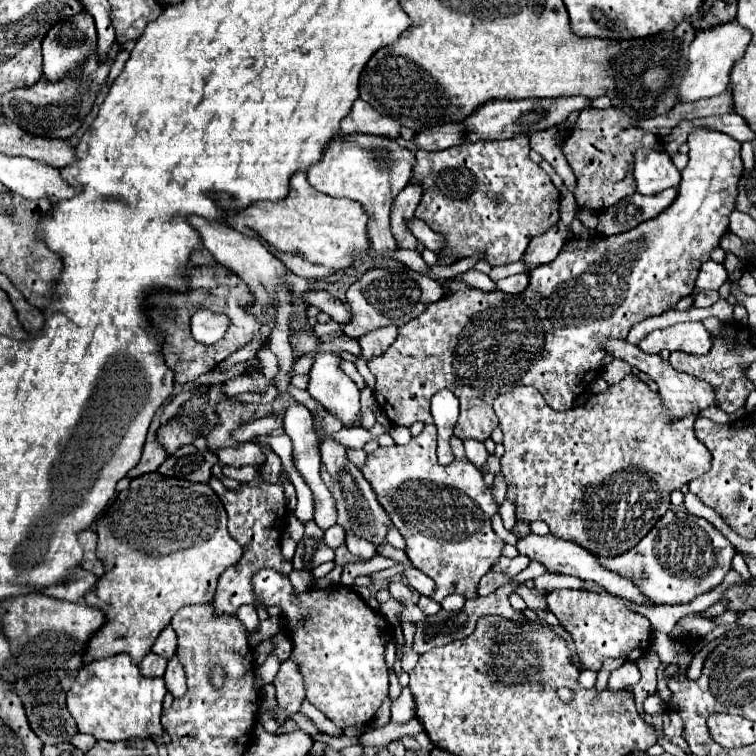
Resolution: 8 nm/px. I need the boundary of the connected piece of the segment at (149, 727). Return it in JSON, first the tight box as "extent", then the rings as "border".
{"extent":[66,653,166,741],"border":[[[126,653],[94,661],[84,665],[68,691],[66,707],[74,717],[78,731],[88,733],[102,741],[126,741],[126,739],[152,739],[162,737],[160,725],[162,701],[166,685],[160,677],[146,679]]]}

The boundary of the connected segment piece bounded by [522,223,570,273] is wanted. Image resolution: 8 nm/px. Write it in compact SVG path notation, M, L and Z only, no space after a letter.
M556 223L546 235L540 235L540 237L534 237L522 257L524 265L526 265L526 273L530 273L534 267L540 267L540 265L546 265L550 261L556 259L560 247L570 239L570 231L562 225L562 223Z

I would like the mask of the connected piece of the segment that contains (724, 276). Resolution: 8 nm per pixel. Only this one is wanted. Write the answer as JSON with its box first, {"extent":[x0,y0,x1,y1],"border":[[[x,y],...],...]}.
{"extent":[694,261,728,295],"border":[[[706,261],[698,273],[694,295],[702,293],[702,291],[710,291],[710,289],[720,289],[720,285],[726,281],[728,281],[728,273],[726,273],[724,265],[720,265],[716,261]]]}

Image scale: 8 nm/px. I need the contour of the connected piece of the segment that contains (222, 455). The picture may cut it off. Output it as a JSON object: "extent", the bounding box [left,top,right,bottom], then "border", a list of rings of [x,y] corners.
{"extent":[211,442,266,490],"border":[[[249,442],[240,443],[233,448],[219,449],[216,452],[218,463],[211,469],[212,475],[219,478],[222,483],[231,490],[238,490],[240,482],[230,481],[222,474],[222,466],[229,465],[242,467],[246,465],[260,466],[266,461],[266,457],[258,444]]]}

